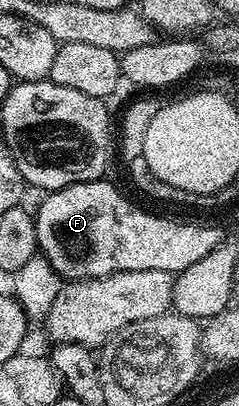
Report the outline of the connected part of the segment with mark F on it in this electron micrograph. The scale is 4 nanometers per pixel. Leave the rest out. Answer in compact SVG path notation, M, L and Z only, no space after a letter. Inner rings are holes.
M102 178L63 187L60 191L45 194L40 208L35 208L39 254L50 261L61 280L101 279L114 273L138 269L162 269L179 273L194 265L194 261L202 261L206 253L220 246L220 227L203 227L200 223L179 223L176 219L163 219L160 215L151 215L150 212L135 207L114 184L108 182L107 178Z

